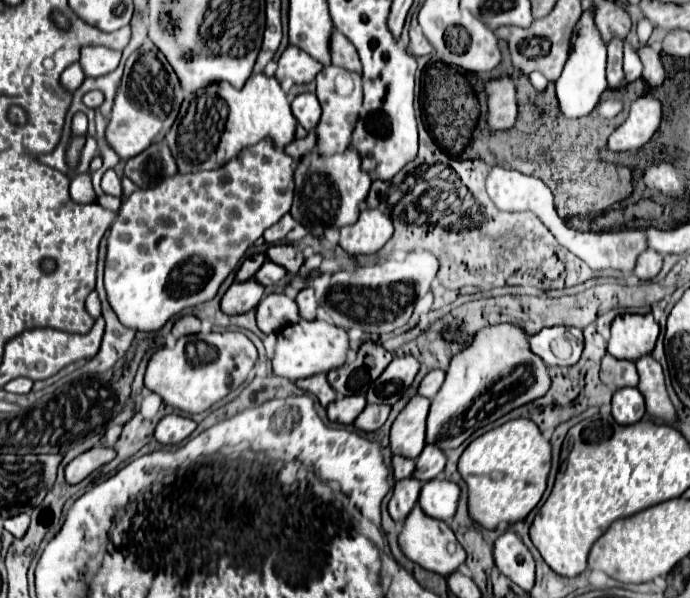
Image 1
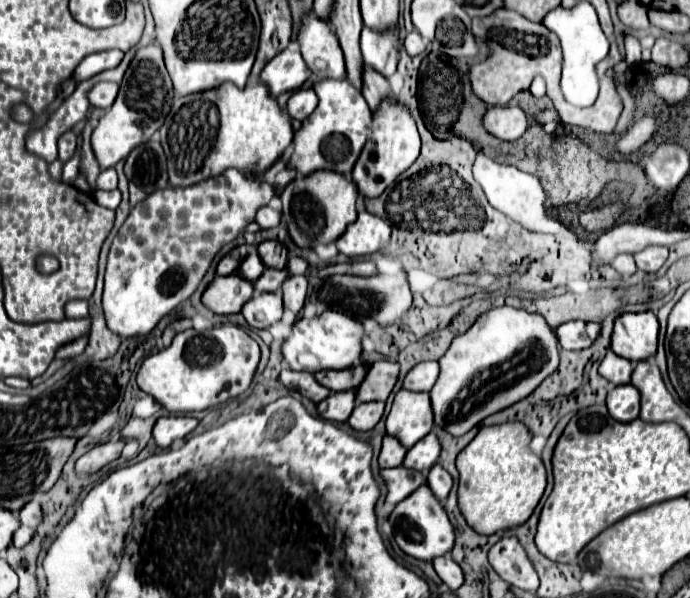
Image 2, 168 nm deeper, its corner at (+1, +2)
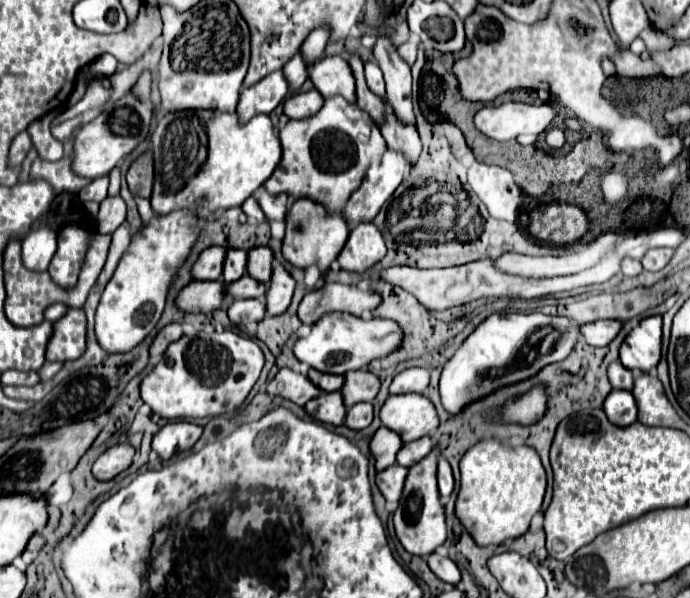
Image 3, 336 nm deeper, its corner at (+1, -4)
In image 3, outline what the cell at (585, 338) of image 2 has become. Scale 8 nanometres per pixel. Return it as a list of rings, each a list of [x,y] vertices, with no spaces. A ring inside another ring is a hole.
[[[597,320],[581,326],[581,334],[591,346],[605,346],[619,334],[621,326],[623,326],[621,320]]]

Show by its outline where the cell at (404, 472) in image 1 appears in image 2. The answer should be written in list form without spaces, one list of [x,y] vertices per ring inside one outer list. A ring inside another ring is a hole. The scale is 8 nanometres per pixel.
[[[393,436],[383,438],[383,448],[379,454],[379,466],[381,468],[397,468],[403,464],[407,450],[401,446],[401,442]]]

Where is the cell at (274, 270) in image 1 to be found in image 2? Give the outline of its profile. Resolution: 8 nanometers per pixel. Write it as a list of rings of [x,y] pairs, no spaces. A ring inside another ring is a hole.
[[[253,250],[253,252],[249,252],[249,256],[243,260],[243,264],[241,264],[241,268],[239,268],[239,274],[241,274],[245,280],[257,280],[257,276],[261,276],[261,272],[265,272],[265,266],[261,264],[259,254]]]

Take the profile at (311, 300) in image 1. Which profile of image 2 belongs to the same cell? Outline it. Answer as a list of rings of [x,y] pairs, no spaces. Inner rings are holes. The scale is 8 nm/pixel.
[[[289,258],[289,264],[287,264],[291,276],[285,280],[283,284],[283,304],[285,304],[285,310],[291,310],[295,316],[301,312],[301,308],[305,306],[305,300],[307,300],[307,278],[305,278],[305,262],[291,262]]]

